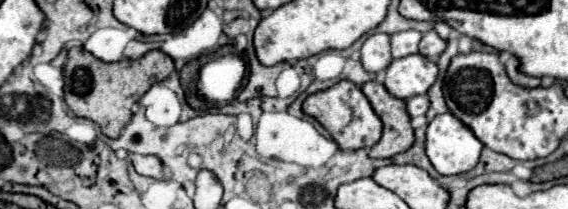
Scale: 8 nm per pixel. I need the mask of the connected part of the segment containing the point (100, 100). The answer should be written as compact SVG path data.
M81 47L69 49L69 59L65 63L65 103L67 107L79 115L89 117L95 121L103 135L115 139L121 129L131 119L131 107L151 89L151 85L165 81L175 71L173 59L155 49L143 55L141 59L123 59L117 63L103 63L101 59L95 59L89 51L83 51Z

